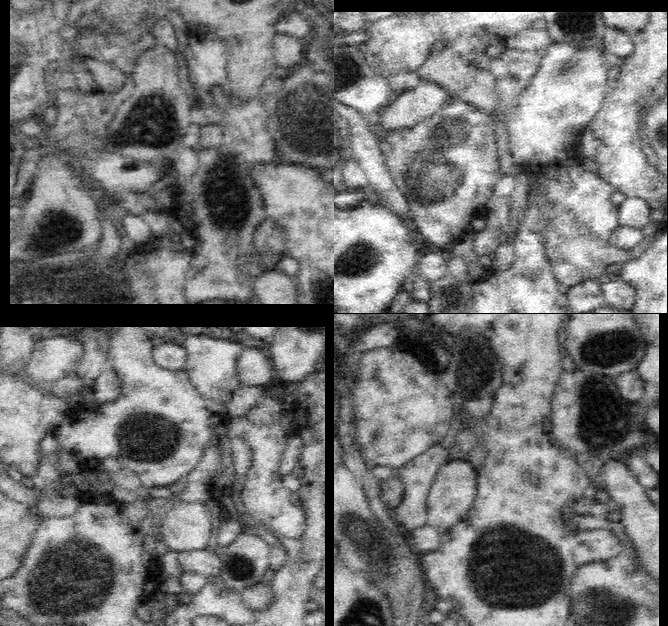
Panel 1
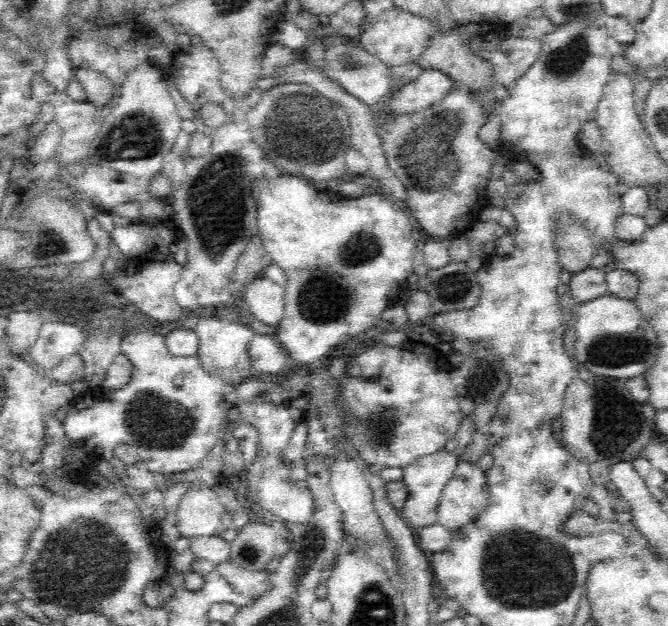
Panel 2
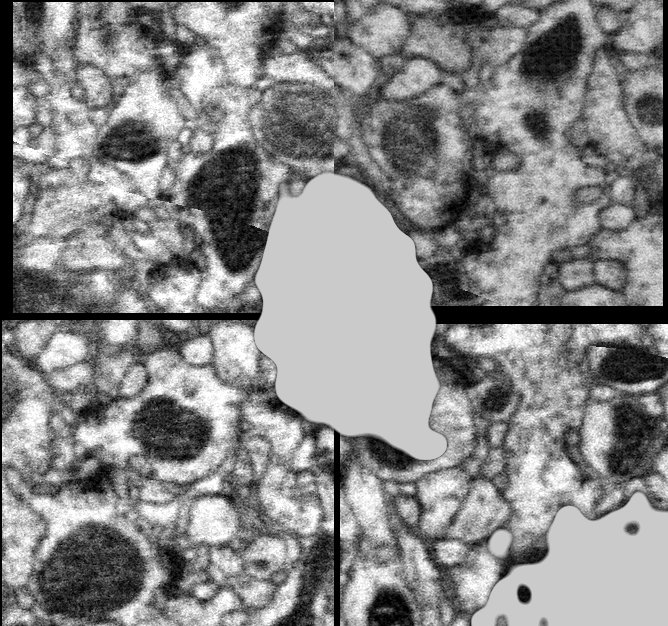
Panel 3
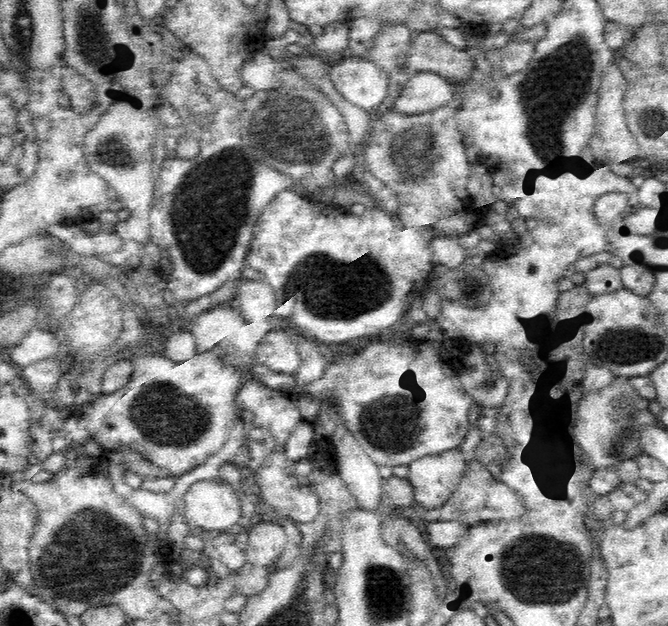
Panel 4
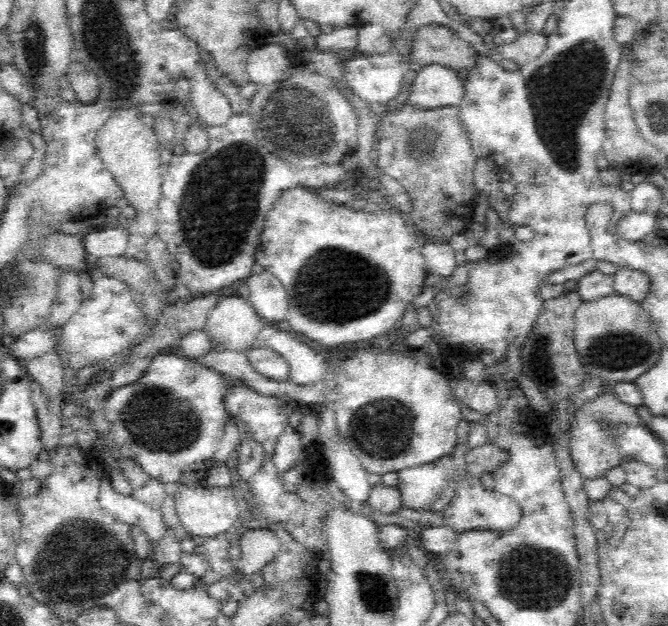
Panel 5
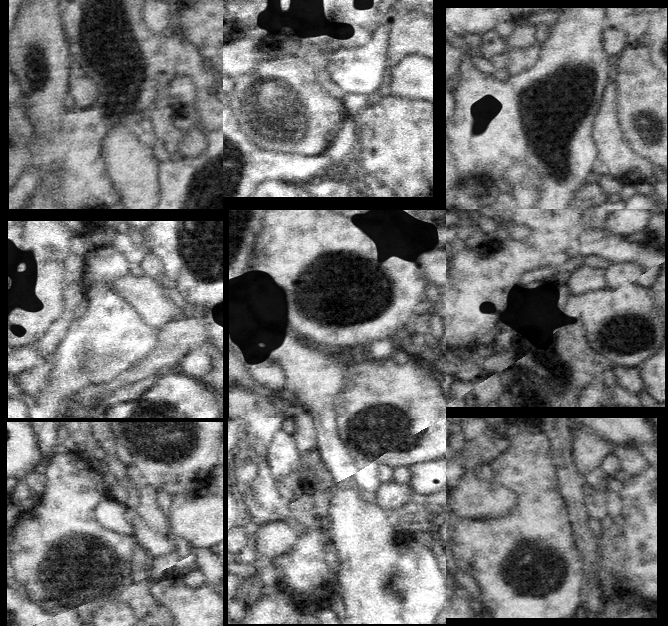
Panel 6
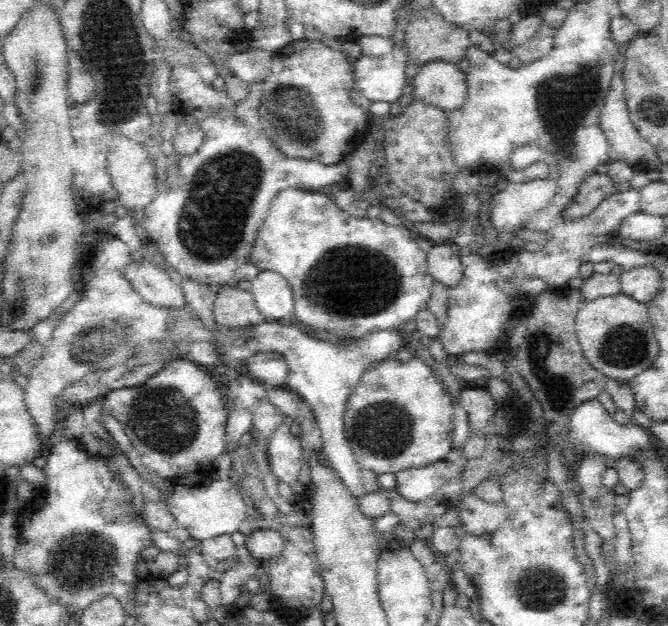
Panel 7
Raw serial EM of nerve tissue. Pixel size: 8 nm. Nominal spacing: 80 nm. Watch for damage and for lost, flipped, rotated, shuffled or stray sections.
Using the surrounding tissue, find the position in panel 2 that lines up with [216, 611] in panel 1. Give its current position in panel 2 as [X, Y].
[225, 597]

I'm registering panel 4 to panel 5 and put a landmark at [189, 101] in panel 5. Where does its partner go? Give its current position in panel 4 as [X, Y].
[179, 106]

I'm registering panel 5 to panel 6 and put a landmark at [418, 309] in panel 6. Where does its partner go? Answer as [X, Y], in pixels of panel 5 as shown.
[421, 304]

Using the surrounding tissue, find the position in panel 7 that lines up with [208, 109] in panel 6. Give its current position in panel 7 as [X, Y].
[208, 104]

